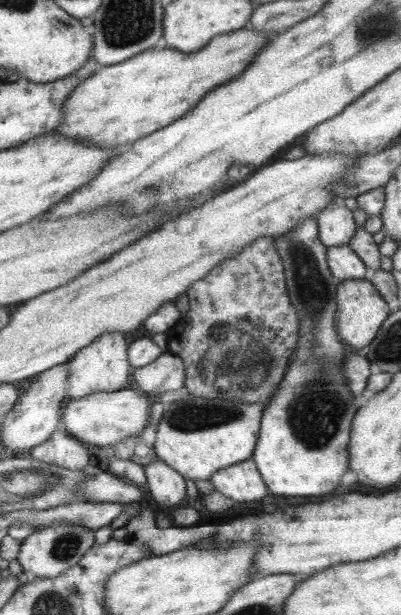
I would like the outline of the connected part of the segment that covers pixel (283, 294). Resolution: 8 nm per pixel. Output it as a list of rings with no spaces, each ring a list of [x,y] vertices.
[[[274,237],[258,238],[238,256],[224,261],[208,277],[195,282],[188,296],[192,309],[183,319],[186,326],[183,336],[168,342],[170,352],[186,362],[188,392],[206,398],[224,397],[249,403],[264,403],[268,397],[273,397],[289,373],[300,330],[300,319],[294,309],[287,266],[278,250],[278,240]]]

